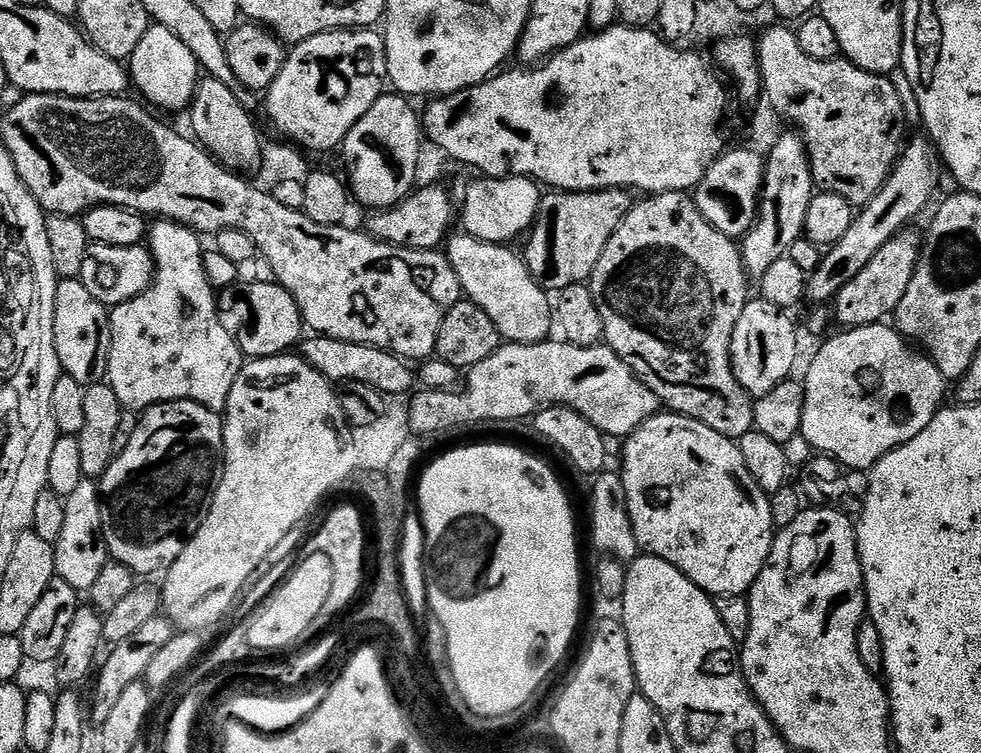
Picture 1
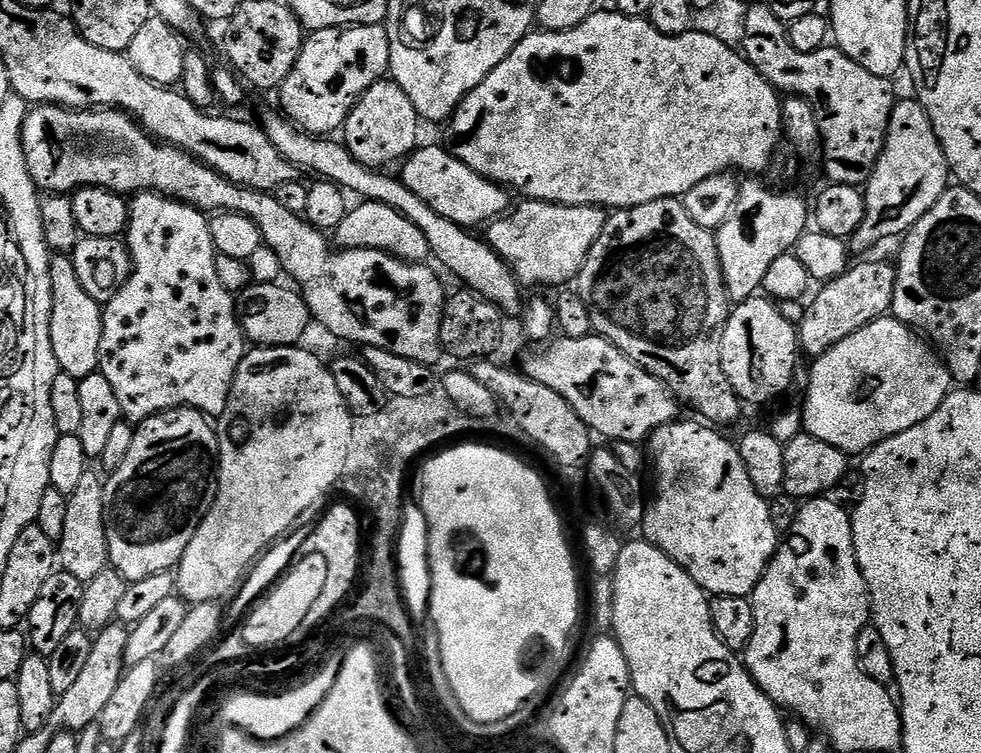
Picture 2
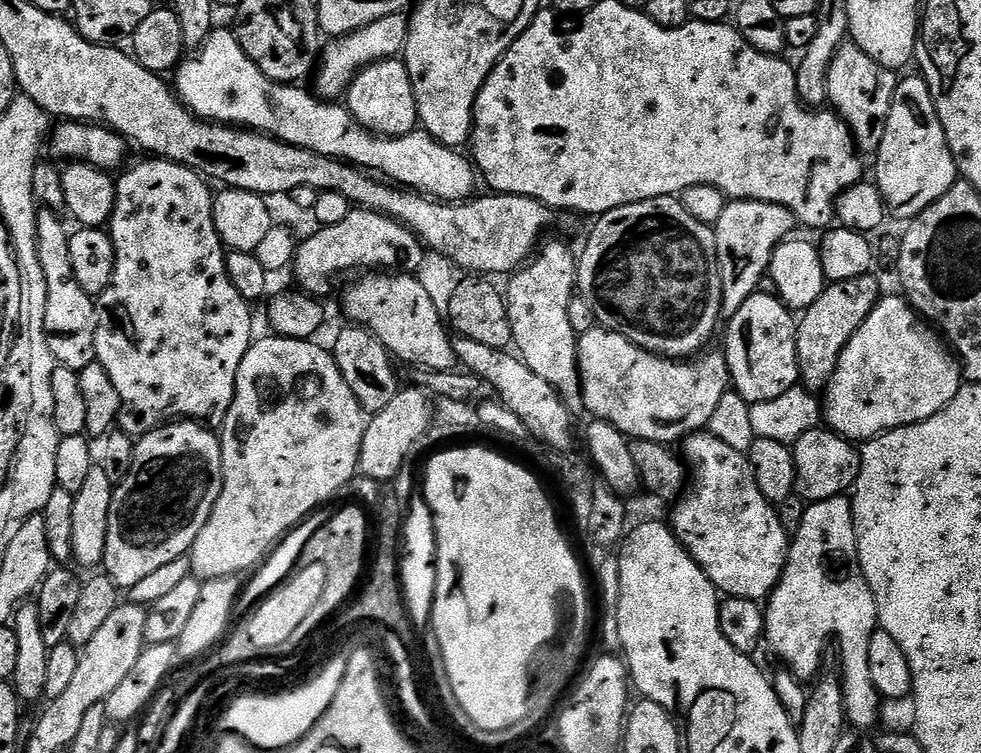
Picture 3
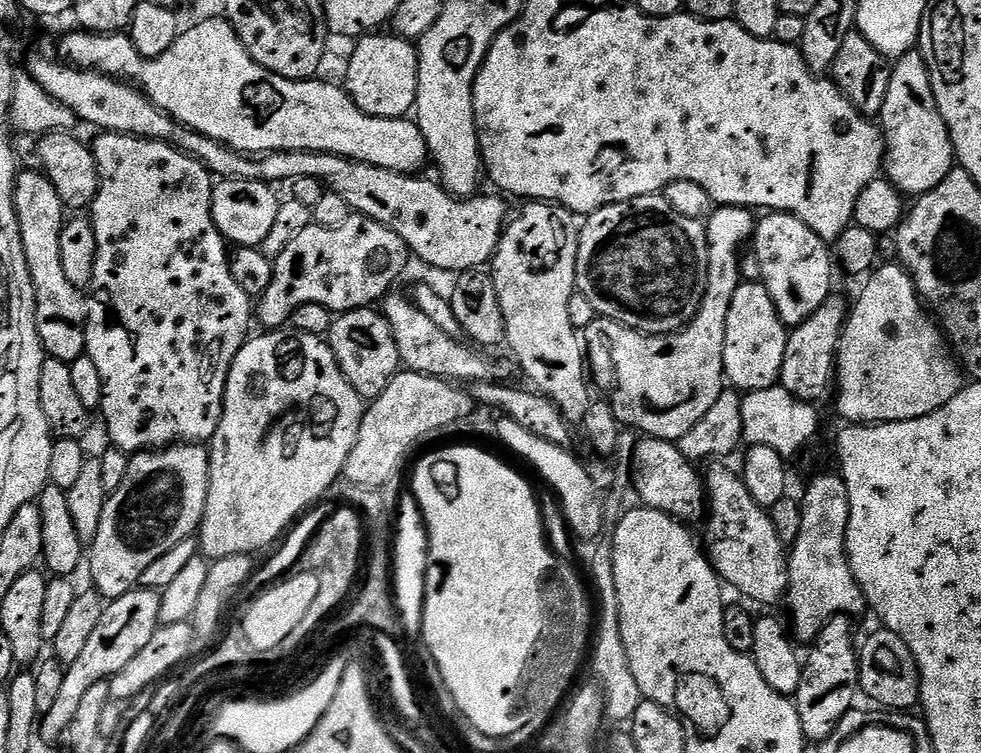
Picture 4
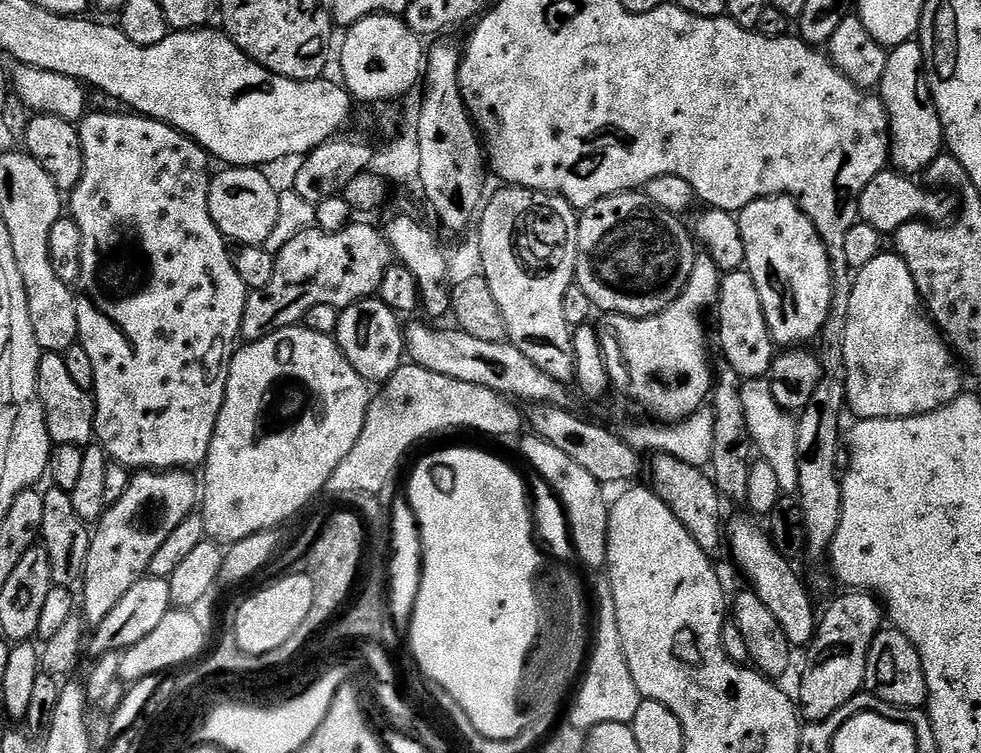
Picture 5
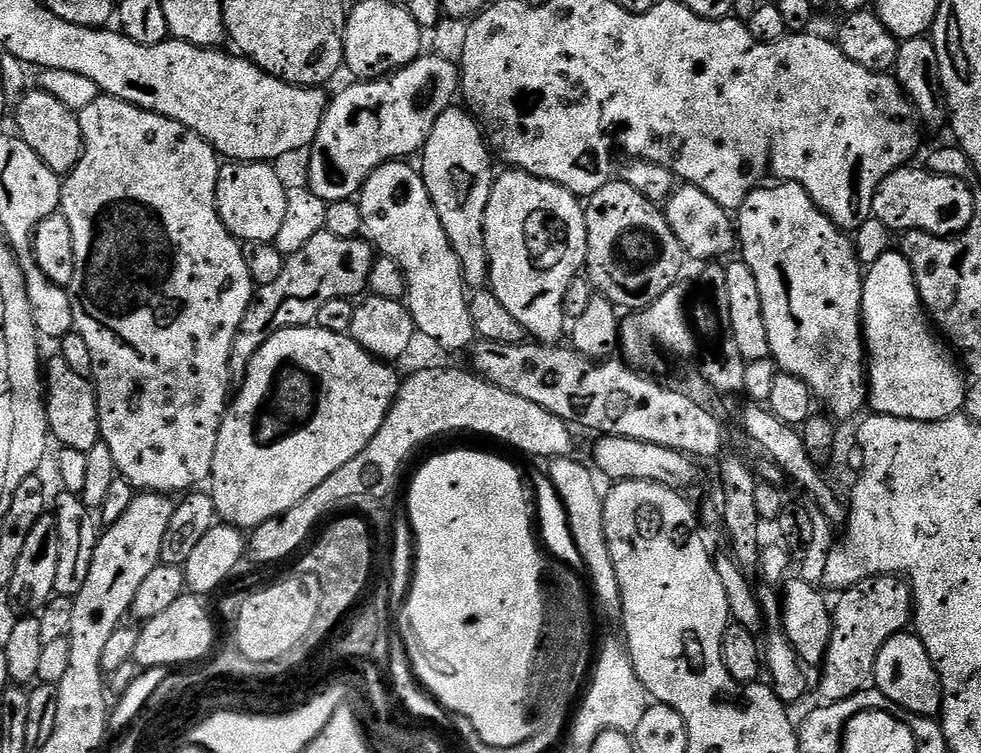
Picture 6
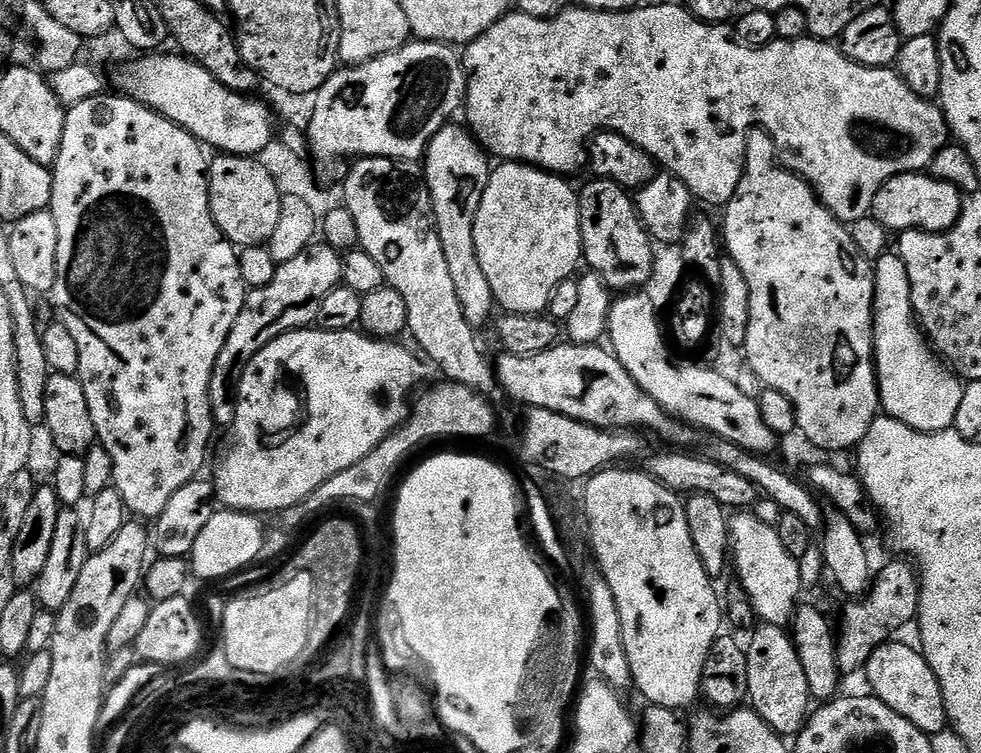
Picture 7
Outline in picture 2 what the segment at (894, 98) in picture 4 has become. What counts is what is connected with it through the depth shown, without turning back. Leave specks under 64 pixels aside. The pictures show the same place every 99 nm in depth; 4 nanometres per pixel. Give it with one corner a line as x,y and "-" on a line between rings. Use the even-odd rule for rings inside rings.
897,99
892,108
884,149
863,189
867,212
862,226
858,226
855,236
851,237
850,248
853,253
868,252
875,244
891,236
903,237
933,208
950,186
951,168
934,134
929,114
917,99
911,99

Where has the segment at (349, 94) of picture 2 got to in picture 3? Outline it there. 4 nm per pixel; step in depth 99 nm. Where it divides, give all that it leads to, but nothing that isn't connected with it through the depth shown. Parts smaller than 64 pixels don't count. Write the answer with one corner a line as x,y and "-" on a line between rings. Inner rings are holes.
395,12
386,14
386,18
378,18
378,22
370,22
370,26
351,32
349,36
329,39
323,45
318,57
318,67
314,72
315,95
325,102
339,101
352,85
352,78
356,73
374,62
397,59
408,41
408,22
409,17
404,12

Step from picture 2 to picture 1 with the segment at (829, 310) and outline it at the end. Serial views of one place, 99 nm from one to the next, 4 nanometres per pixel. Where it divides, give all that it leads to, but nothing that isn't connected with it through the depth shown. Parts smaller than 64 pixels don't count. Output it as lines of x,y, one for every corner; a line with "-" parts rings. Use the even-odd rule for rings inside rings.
905,230
890,238
890,242
886,242
886,246
882,246
882,250
878,250
870,262
866,262
862,274
850,278
850,282
842,286
834,301
834,320
837,325
840,323
841,329
878,324
887,321
895,313
898,302
902,302
906,294
906,286
910,286
910,278
914,278
920,257
922,236
919,231
912,231

